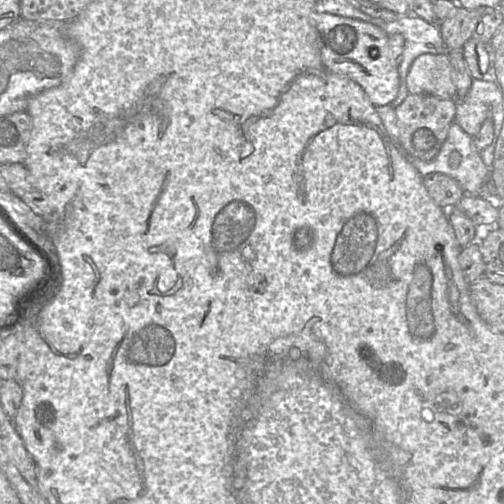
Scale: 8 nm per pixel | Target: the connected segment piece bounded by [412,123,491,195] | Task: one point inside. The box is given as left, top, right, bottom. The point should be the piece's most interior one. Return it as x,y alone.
457,158

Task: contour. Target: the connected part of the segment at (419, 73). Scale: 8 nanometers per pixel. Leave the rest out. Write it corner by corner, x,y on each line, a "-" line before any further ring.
448,53
422,54
415,58
405,76
404,85
408,94
454,99
456,87
451,77

